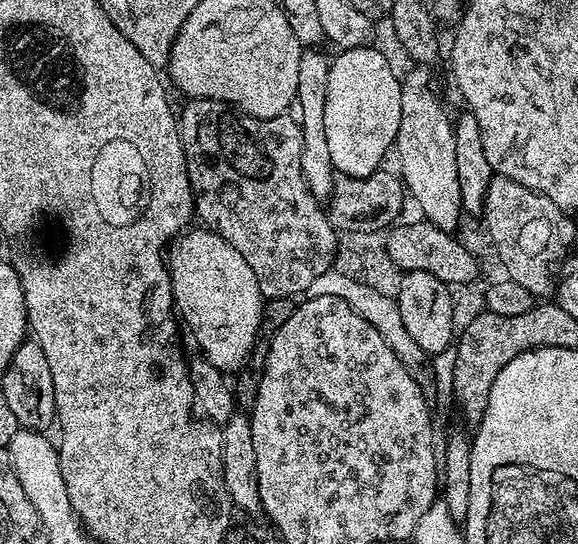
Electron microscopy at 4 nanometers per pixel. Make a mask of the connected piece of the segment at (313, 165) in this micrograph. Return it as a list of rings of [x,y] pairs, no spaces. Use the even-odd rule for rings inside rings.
[[[308,47],[303,50],[298,59],[298,91],[294,102],[295,108],[300,108],[298,120],[302,131],[302,175],[306,187],[317,199],[327,199],[332,196],[332,188],[337,179],[337,172],[332,168],[330,159],[330,146],[326,143],[326,119],[324,108],[326,107],[326,83],[330,83],[329,54],[319,53],[316,47]]]

